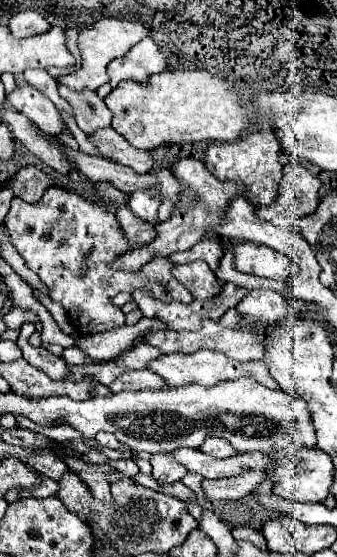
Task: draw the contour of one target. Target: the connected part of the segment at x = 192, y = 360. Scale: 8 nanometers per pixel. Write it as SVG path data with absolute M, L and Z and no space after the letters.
M199 350L195 354L161 354L159 358L151 360L151 364L147 364L147 370L161 376L169 386L183 386L187 382L199 382L203 386L213 386L213 384L225 382L225 380L253 378L253 380L257 380L259 384L263 384L267 388L277 388L277 382L271 378L271 374L267 370L267 364L263 360L239 362L239 360L227 358L221 352L211 352L211 350Z

